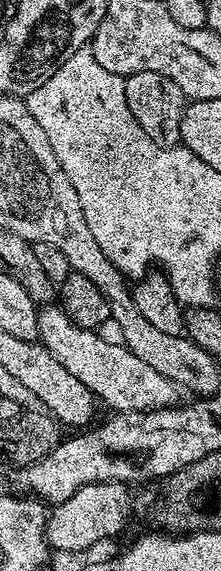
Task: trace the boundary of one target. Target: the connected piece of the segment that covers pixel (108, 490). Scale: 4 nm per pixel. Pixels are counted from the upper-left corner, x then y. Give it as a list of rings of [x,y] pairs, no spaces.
[[[92,483],[83,485],[67,501],[56,504],[48,512],[46,537],[50,548],[57,551],[85,551],[104,539],[113,539],[125,527],[133,511],[130,488],[123,483]]]

